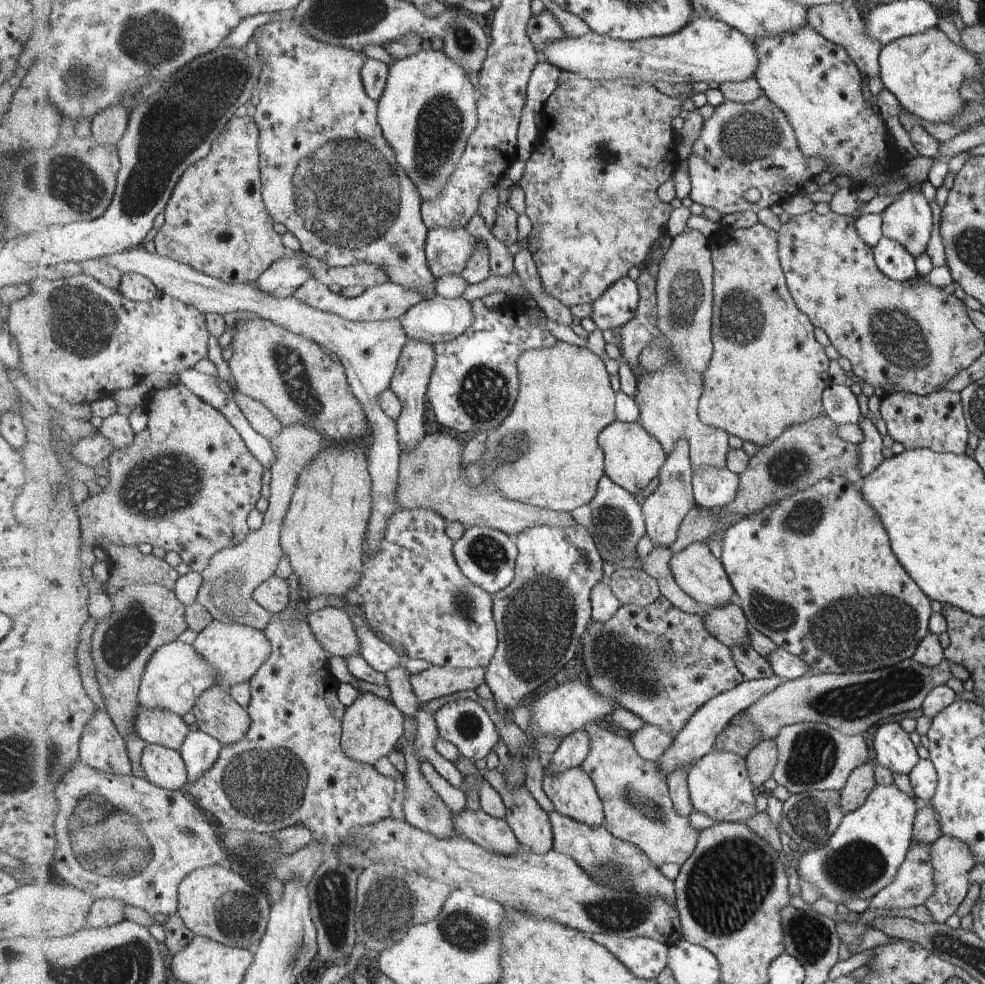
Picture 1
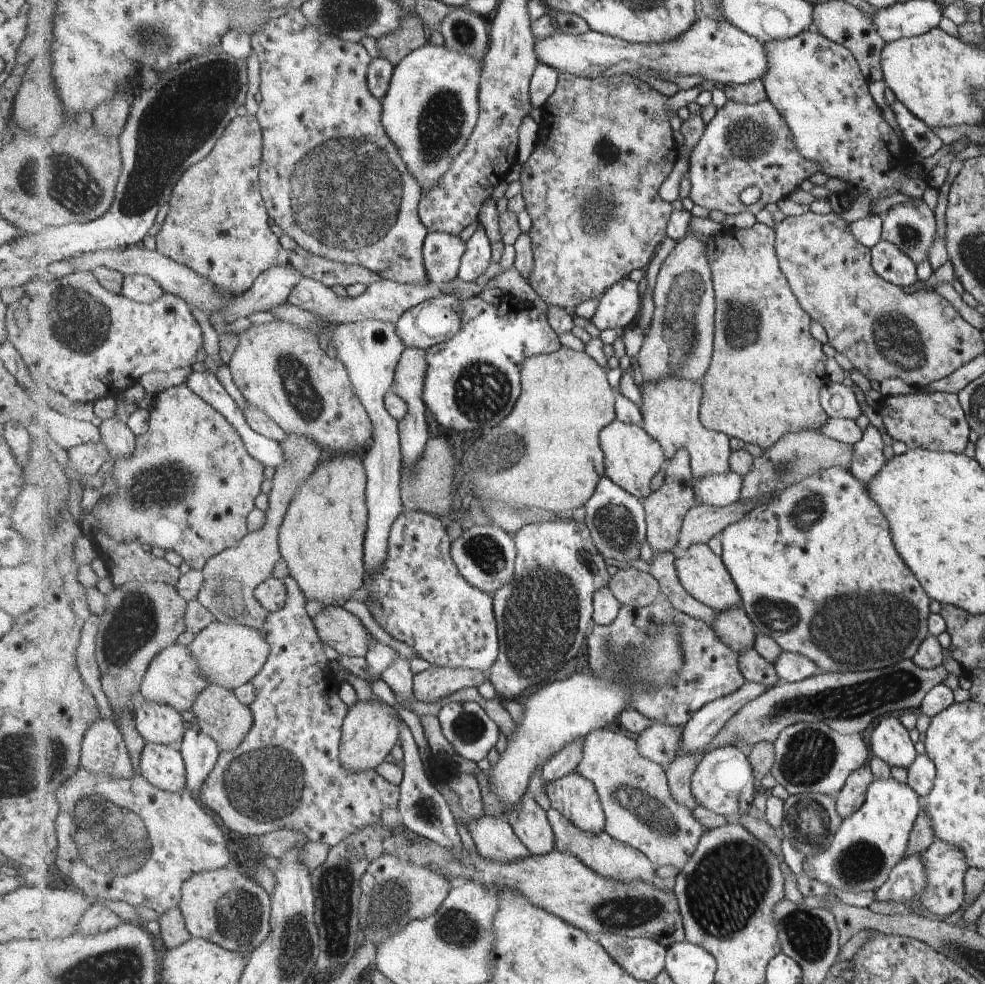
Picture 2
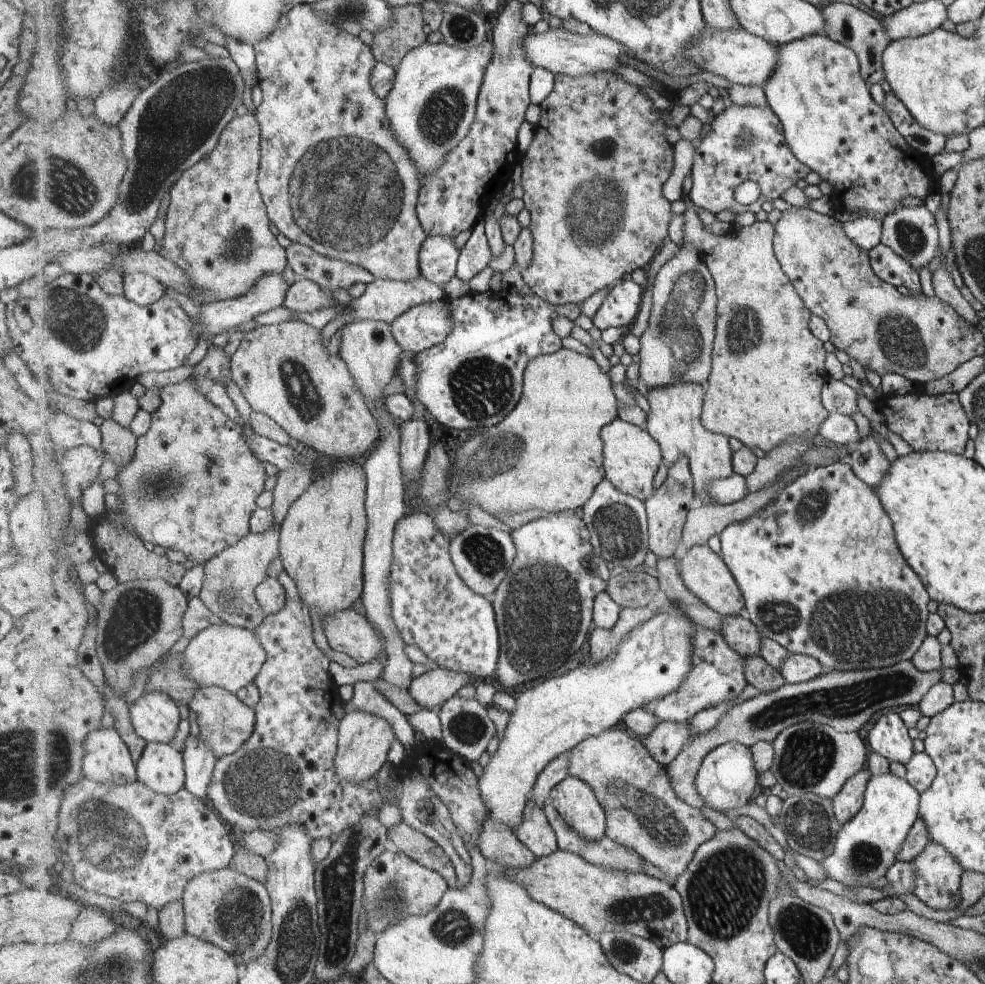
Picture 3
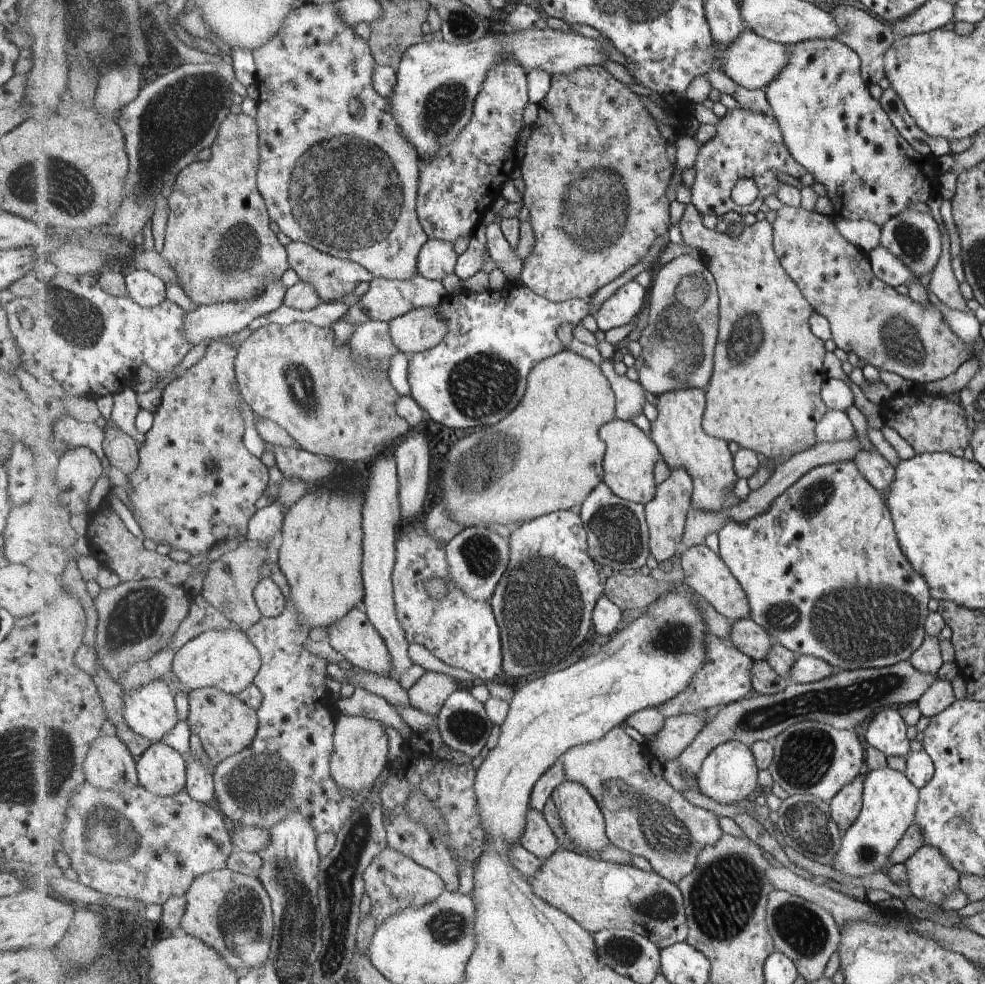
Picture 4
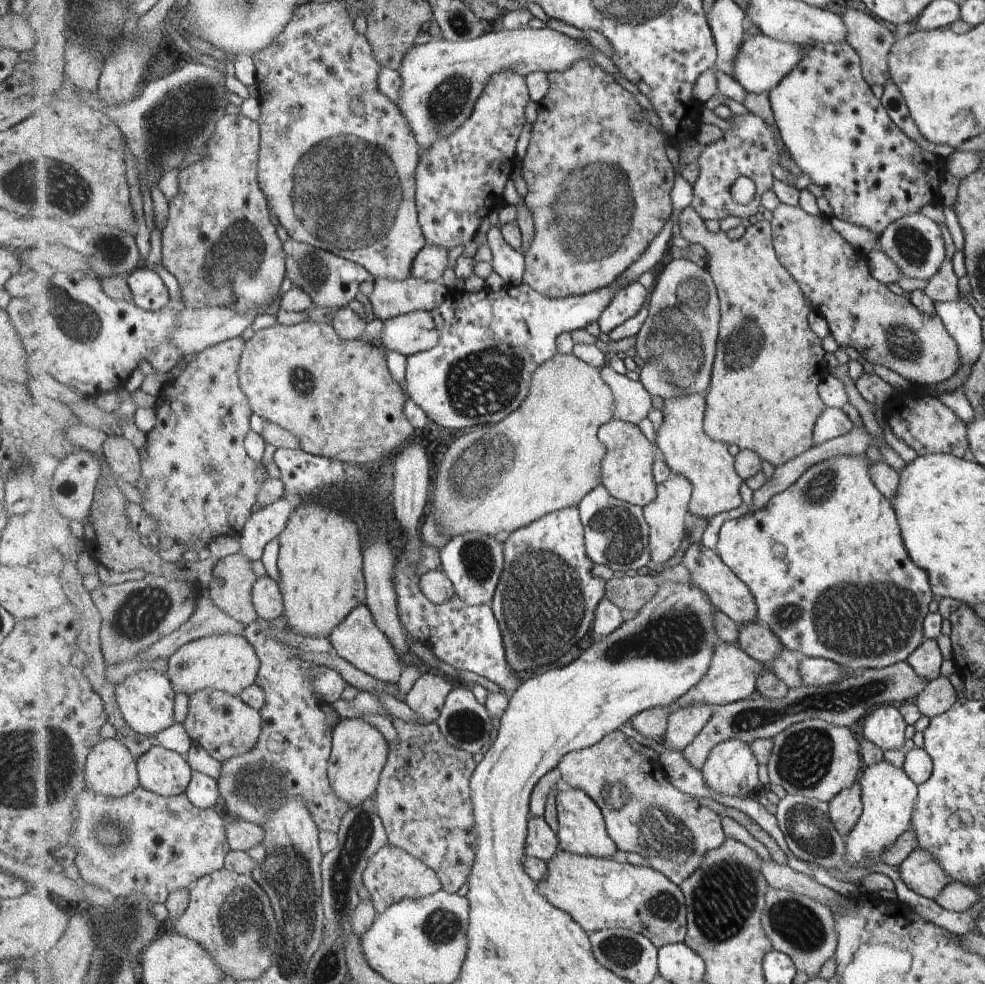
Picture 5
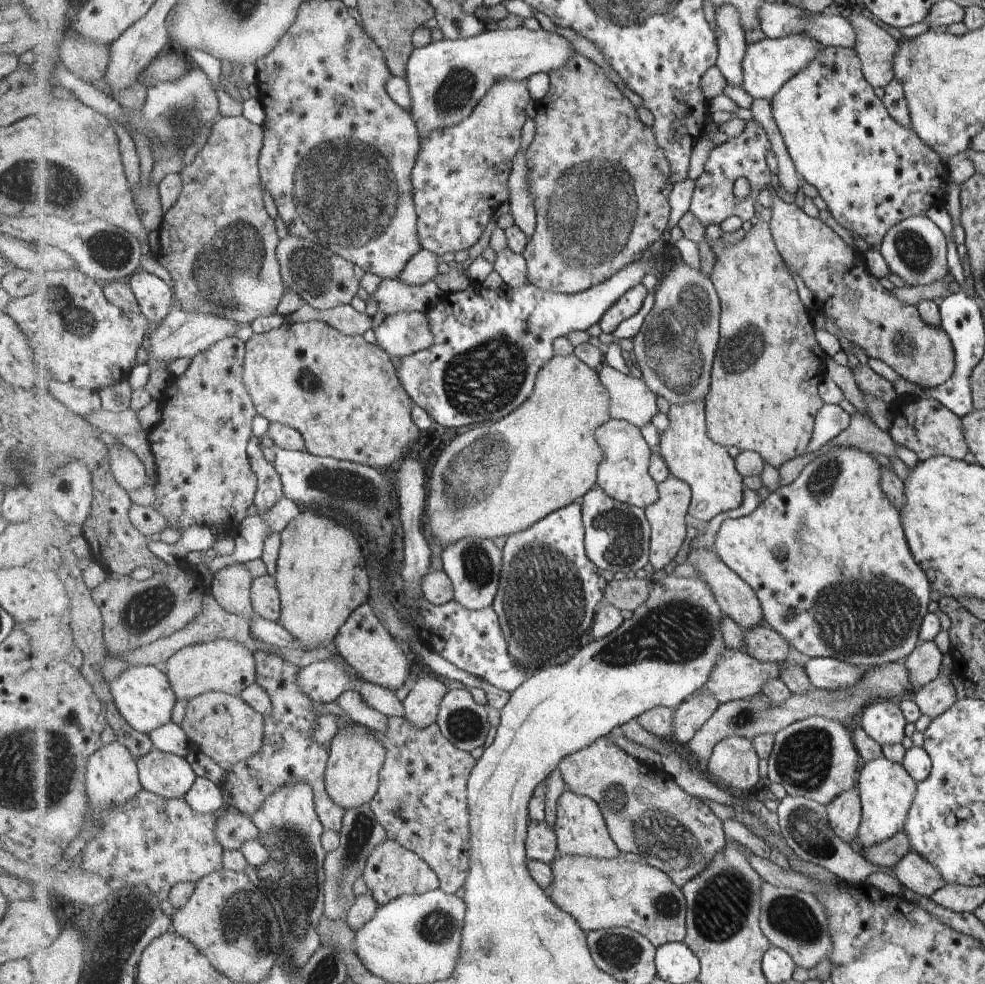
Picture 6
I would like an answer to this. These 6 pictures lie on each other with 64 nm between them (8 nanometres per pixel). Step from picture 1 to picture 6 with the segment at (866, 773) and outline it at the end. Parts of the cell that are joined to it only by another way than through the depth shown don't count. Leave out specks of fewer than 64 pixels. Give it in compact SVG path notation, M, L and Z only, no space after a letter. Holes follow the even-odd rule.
M858 788L841 794L827 806L827 821L834 823L836 834L847 843L856 840L862 824L862 801Z

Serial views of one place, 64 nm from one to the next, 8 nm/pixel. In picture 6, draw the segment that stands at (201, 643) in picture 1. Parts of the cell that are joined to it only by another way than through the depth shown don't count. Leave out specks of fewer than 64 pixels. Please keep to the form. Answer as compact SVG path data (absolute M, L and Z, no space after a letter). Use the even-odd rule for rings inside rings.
M227 638L222 642L194 644L179 650L169 658L166 663L166 674L178 700L189 702L200 695L218 691L240 697L249 686L256 683L256 656L249 648L245 647L245 644Z

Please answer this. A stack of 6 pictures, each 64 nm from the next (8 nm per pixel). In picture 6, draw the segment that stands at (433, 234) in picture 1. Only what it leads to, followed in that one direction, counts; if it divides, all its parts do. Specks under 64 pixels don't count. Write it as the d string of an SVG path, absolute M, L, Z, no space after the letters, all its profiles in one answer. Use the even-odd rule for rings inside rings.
M422 248L421 252L418 252L417 256L413 256L411 262L405 266L405 272L398 279L405 284L409 284L409 286L427 284L435 276L439 276L437 264L441 261L441 256Z

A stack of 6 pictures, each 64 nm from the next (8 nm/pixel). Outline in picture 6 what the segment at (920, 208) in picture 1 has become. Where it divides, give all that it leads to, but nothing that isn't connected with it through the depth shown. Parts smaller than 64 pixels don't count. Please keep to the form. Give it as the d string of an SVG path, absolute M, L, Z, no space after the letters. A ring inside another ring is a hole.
M910 217L893 226L878 248L889 273L899 277L909 287L941 281L947 274L945 238L941 230L926 217Z

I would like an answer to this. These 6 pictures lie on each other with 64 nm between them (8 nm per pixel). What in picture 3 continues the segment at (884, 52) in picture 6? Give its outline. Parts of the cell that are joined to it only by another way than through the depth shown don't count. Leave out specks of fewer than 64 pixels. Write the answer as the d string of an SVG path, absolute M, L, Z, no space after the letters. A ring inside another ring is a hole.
M831 3L821 9L823 12L823 20L827 22L827 28L825 28L825 36L840 42L845 46L851 48L857 53L860 60L860 69L865 82L869 86L874 85L877 82L881 82L881 78L884 78L883 69L881 68L881 56L883 49L890 42L889 36L885 34L883 26L881 26L881 19L877 20L875 16L855 8L855 6L845 3Z

